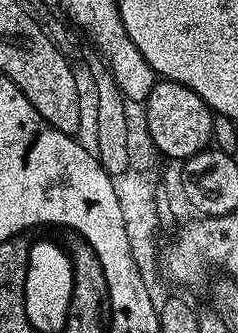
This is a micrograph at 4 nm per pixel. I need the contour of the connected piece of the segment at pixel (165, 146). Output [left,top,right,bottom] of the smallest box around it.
[144,80,215,163]

